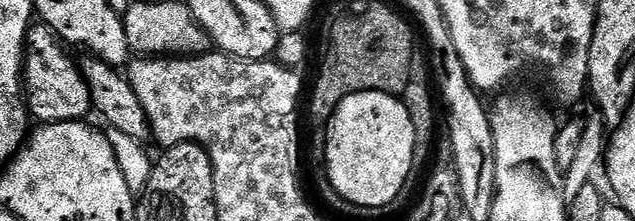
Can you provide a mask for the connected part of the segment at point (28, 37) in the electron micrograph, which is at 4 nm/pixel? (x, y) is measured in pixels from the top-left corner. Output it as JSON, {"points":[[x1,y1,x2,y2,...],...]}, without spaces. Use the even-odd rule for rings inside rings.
{"points":[[44,25,30,26,25,35,23,56,23,98,27,111,38,124,76,123,91,111,89,90,80,66,69,60,66,44,58,39,57,32]]}

